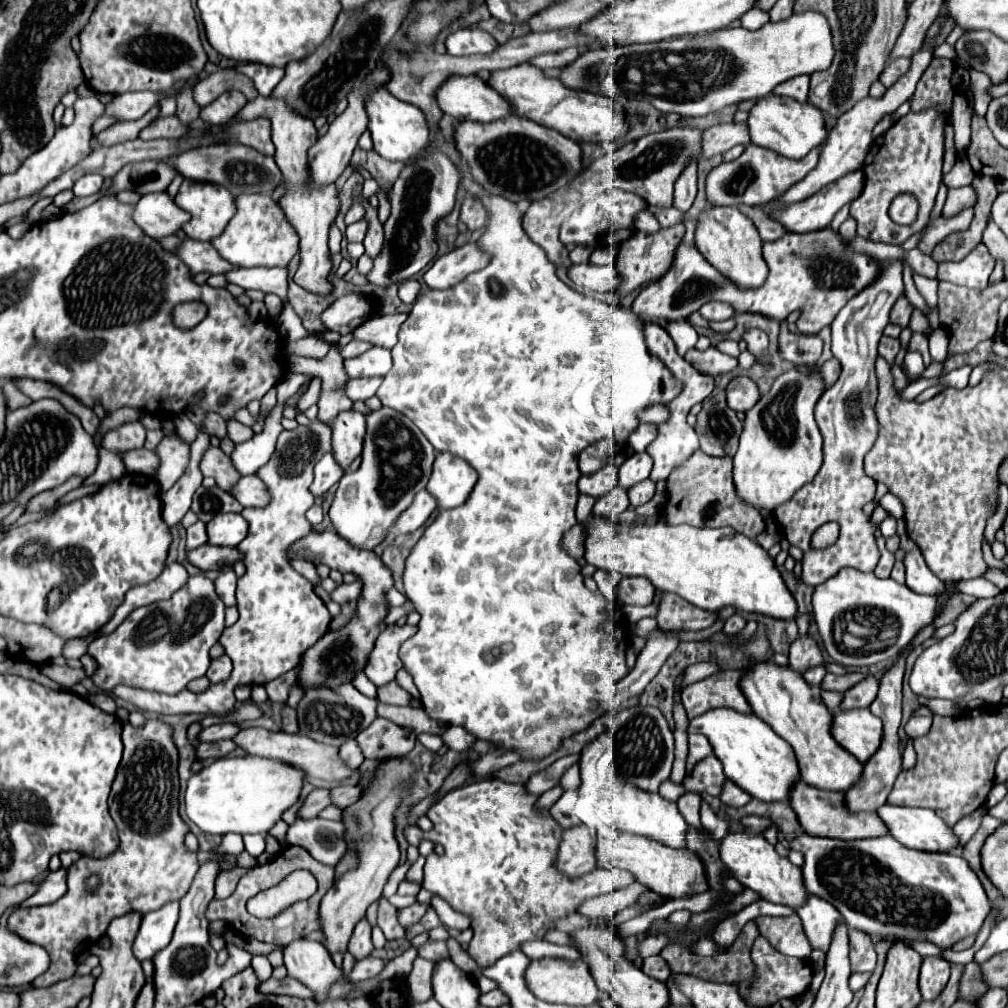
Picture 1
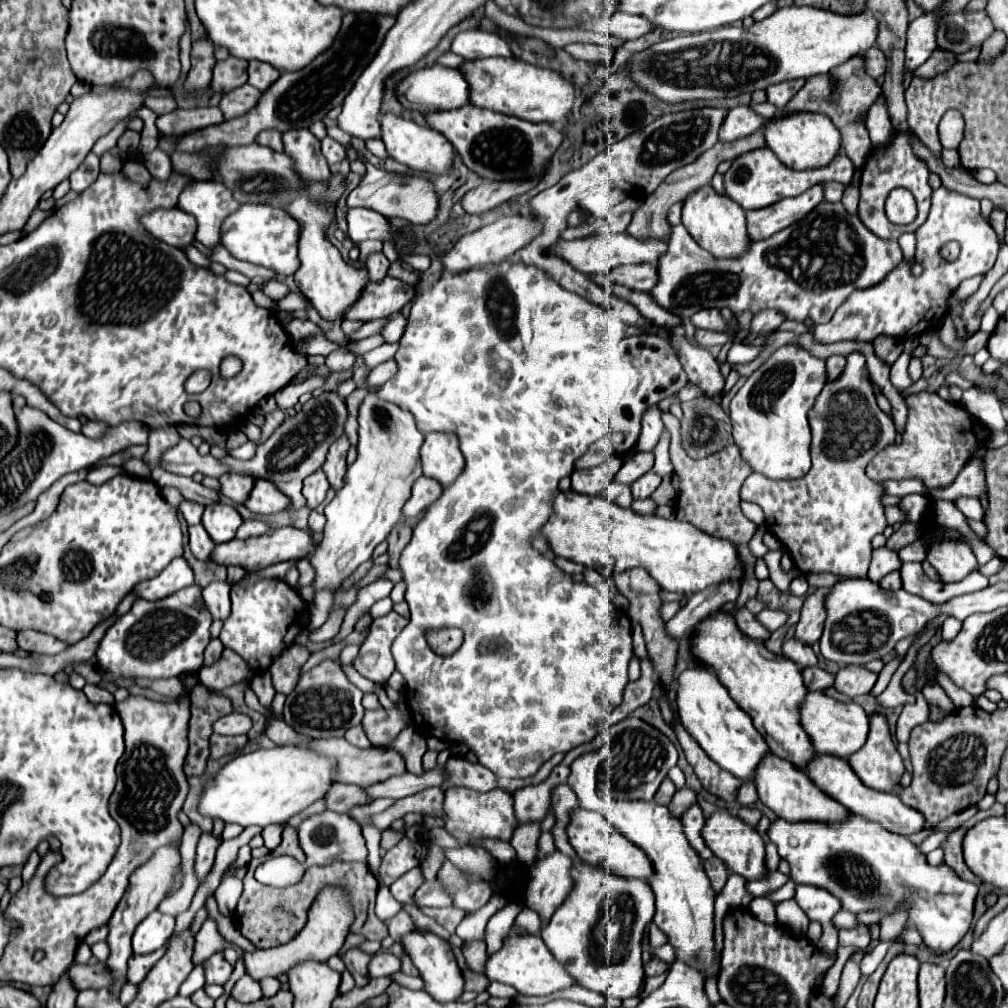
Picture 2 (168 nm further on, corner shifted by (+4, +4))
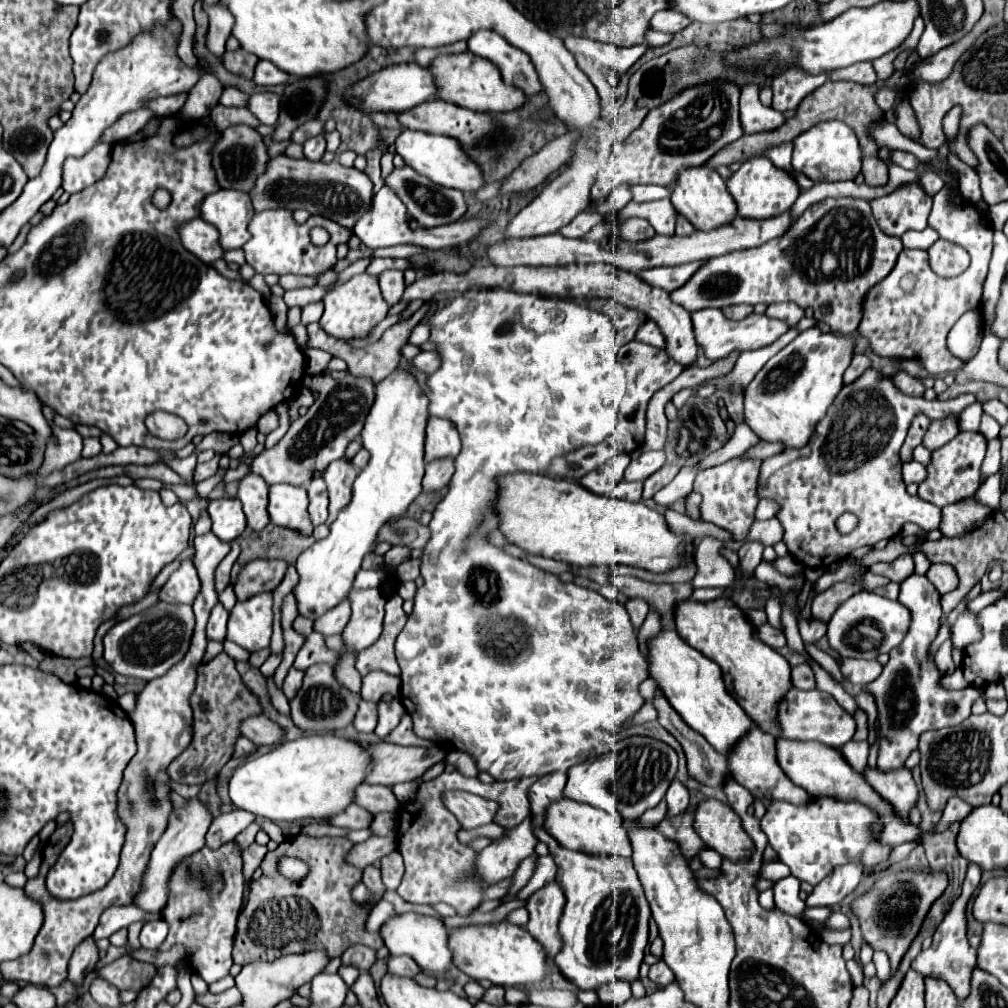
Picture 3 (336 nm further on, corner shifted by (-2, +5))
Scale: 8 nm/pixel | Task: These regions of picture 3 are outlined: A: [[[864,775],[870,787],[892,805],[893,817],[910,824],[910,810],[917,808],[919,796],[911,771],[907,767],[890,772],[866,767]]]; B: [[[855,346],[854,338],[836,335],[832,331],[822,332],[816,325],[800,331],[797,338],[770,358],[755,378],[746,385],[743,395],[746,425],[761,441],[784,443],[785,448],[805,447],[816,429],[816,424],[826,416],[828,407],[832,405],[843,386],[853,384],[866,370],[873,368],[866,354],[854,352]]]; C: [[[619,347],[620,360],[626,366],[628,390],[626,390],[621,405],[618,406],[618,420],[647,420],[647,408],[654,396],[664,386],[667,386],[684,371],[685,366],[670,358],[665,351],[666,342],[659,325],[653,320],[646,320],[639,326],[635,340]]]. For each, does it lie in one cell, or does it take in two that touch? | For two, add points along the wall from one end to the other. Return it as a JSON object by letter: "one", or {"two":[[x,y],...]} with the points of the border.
{"A":"one","B":{"two":[[855,353],[843,373],[844,384]]},"C":{"two":[[635,340],[638,339],[644,343],[664,349]]}}

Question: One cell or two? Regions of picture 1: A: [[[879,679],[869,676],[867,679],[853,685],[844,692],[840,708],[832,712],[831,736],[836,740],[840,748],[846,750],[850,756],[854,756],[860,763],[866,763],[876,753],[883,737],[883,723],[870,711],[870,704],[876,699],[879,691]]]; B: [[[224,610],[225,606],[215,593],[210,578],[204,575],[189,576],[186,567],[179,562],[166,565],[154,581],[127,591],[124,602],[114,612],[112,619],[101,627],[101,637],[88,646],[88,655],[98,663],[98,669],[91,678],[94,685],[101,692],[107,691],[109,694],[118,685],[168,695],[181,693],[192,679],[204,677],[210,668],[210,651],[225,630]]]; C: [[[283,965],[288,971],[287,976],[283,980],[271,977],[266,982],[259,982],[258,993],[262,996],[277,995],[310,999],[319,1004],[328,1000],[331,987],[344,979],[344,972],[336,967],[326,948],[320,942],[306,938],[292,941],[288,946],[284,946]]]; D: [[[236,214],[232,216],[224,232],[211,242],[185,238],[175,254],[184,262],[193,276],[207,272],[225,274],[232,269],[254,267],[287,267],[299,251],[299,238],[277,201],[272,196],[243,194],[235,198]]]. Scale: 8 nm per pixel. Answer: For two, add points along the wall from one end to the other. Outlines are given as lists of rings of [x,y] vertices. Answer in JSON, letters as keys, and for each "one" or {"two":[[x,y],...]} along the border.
{"A":{"two":[[868,708],[853,708],[839,709]]},"B":{"two":[[189,576],[187,581],[167,599],[143,604],[135,609],[111,632],[101,634]]},"C":{"two":[[287,976],[301,982],[311,992],[312,999]]},"D":{"two":[[211,241],[217,252],[235,267]]}}

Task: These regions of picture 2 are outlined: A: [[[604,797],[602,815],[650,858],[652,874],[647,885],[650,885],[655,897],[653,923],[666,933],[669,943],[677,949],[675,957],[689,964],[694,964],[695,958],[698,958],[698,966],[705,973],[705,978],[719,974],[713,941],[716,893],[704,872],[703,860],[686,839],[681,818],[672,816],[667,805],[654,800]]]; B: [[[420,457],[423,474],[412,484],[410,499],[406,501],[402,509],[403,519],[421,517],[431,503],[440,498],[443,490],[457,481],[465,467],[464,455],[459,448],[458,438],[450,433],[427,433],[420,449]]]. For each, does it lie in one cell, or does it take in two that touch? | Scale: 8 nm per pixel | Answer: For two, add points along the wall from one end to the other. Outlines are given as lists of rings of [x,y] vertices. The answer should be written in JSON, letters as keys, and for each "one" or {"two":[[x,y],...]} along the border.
{"A":"one","B":{"two":[[423,474],[435,479],[444,488]]}}

